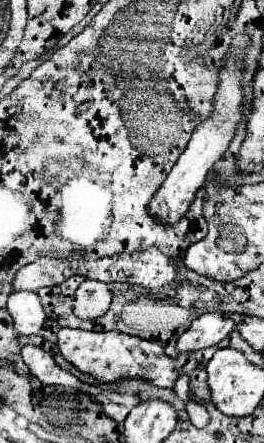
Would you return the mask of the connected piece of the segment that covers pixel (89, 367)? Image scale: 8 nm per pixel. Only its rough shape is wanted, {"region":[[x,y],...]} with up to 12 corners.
{"region":[[60,328],[60,354],[104,382],[180,372],[156,340]]}

